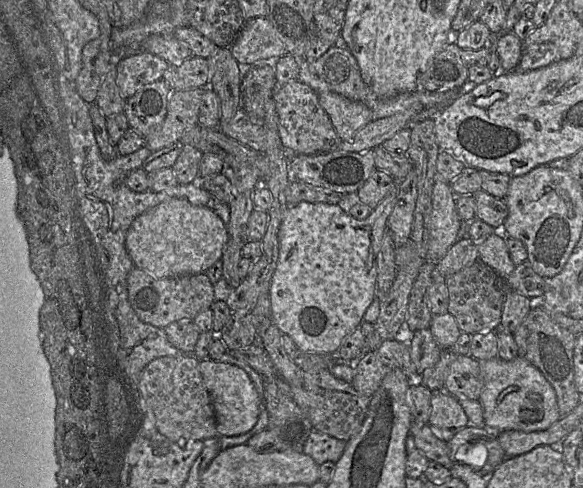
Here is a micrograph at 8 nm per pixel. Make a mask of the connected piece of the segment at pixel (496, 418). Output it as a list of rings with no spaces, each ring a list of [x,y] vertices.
[[[517,356],[510,361],[495,357],[479,362],[484,379],[479,397],[486,425],[484,428],[499,432],[505,430],[534,432],[546,430],[561,419],[554,388],[528,360]]]

